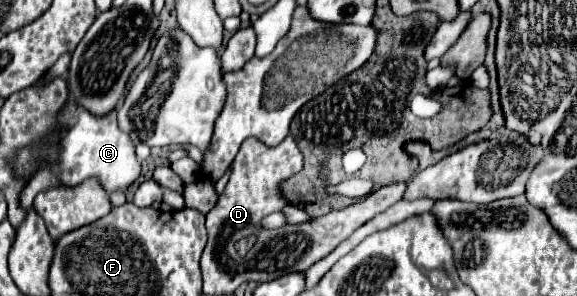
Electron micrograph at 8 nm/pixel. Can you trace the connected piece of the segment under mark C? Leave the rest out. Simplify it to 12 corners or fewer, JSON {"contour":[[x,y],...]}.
{"contour":[[81,110],[59,158],[23,190],[39,192],[97,178],[125,192],[141,176],[135,146],[115,112]]}

